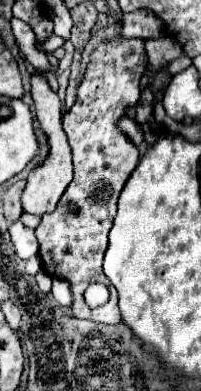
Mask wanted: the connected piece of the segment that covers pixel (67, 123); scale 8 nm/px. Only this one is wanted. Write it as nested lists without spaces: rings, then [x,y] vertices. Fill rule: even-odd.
[[[113,37],[97,47],[87,65],[85,77],[77,90],[76,101],[63,115],[63,131],[69,137],[73,151],[75,177],[67,191],[59,199],[59,207],[53,213],[43,215],[35,237],[39,241],[39,257],[47,275],[63,279],[69,283],[73,293],[71,313],[79,319],[89,319],[97,323],[119,323],[121,313],[117,307],[117,291],[111,287],[109,279],[101,271],[103,255],[107,249],[107,233],[113,225],[117,213],[117,197],[127,181],[127,177],[139,165],[137,147],[115,127],[117,119],[125,115],[125,109],[135,105],[141,97],[139,79],[147,65],[143,39],[121,39]],[[67,203],[77,203],[77,213],[67,209]],[[91,283],[105,283],[111,291],[109,303],[91,309],[83,293]]]

